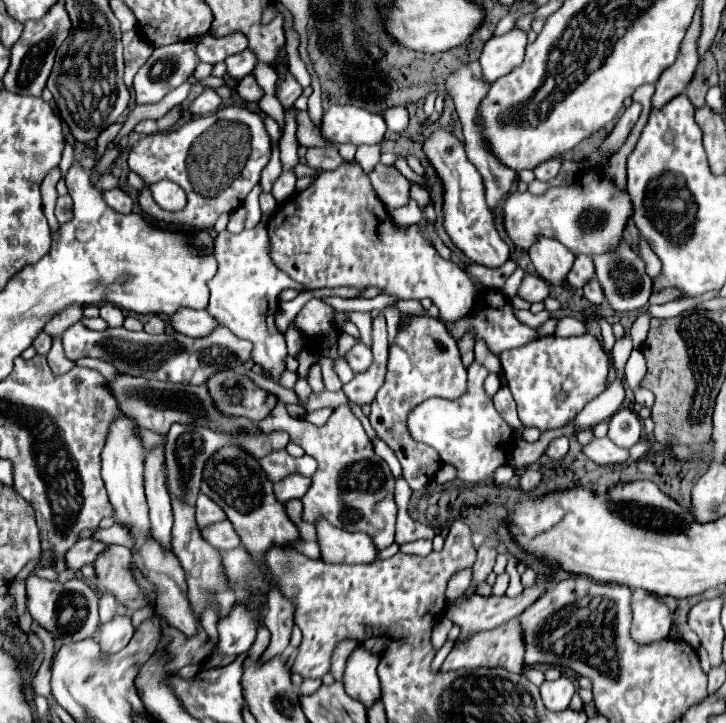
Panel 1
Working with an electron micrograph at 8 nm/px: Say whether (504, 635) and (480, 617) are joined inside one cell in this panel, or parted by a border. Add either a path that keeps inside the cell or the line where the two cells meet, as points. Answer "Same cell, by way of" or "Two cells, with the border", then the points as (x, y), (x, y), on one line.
Two cells, with the border (456, 646), (458, 643), (464, 643), (471, 639), (471, 636), (478, 635), (479, 632), (494, 630), (506, 624), (509, 620), (517, 618)

